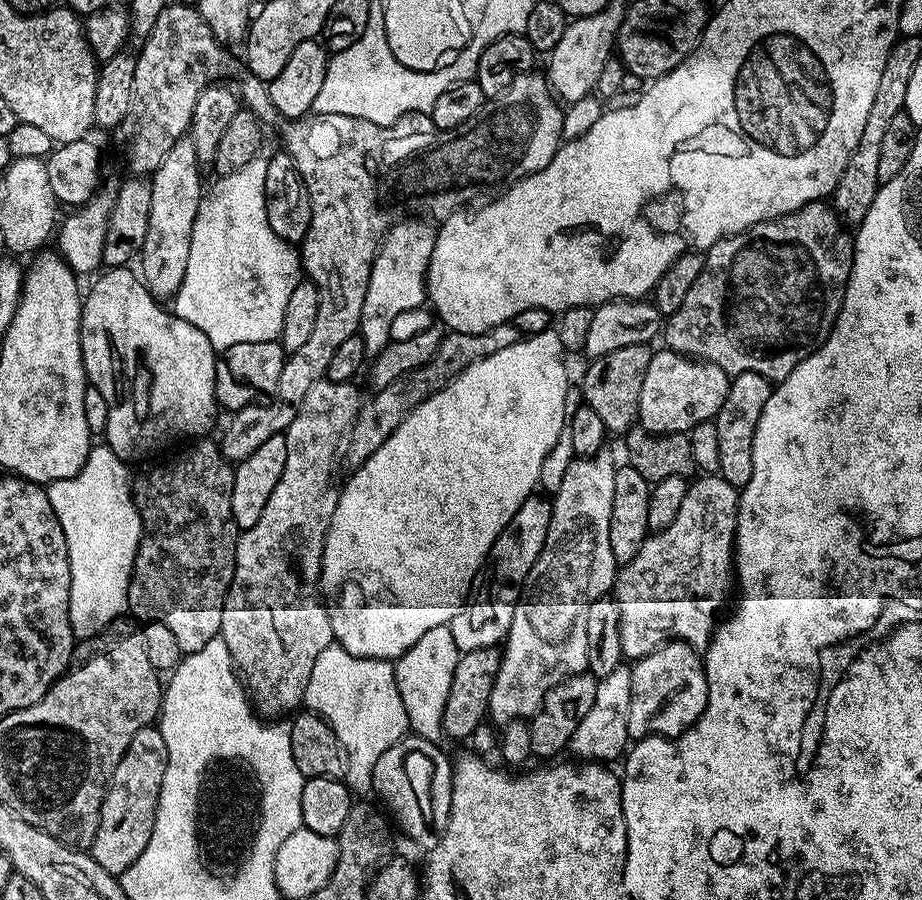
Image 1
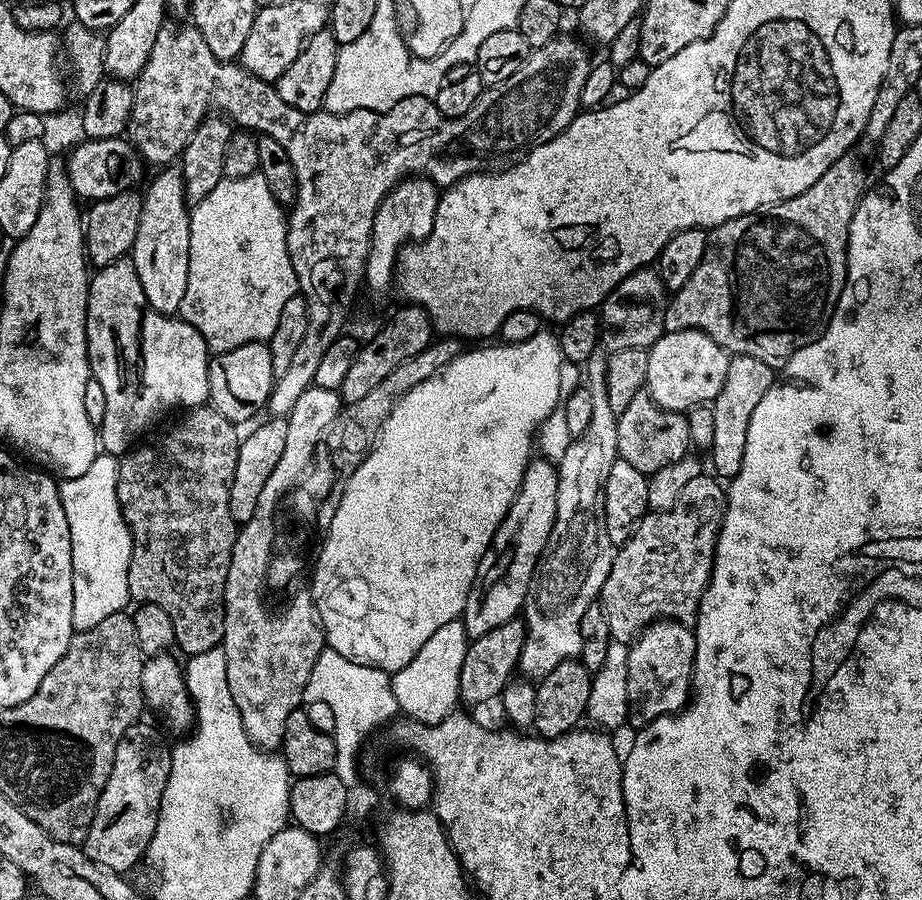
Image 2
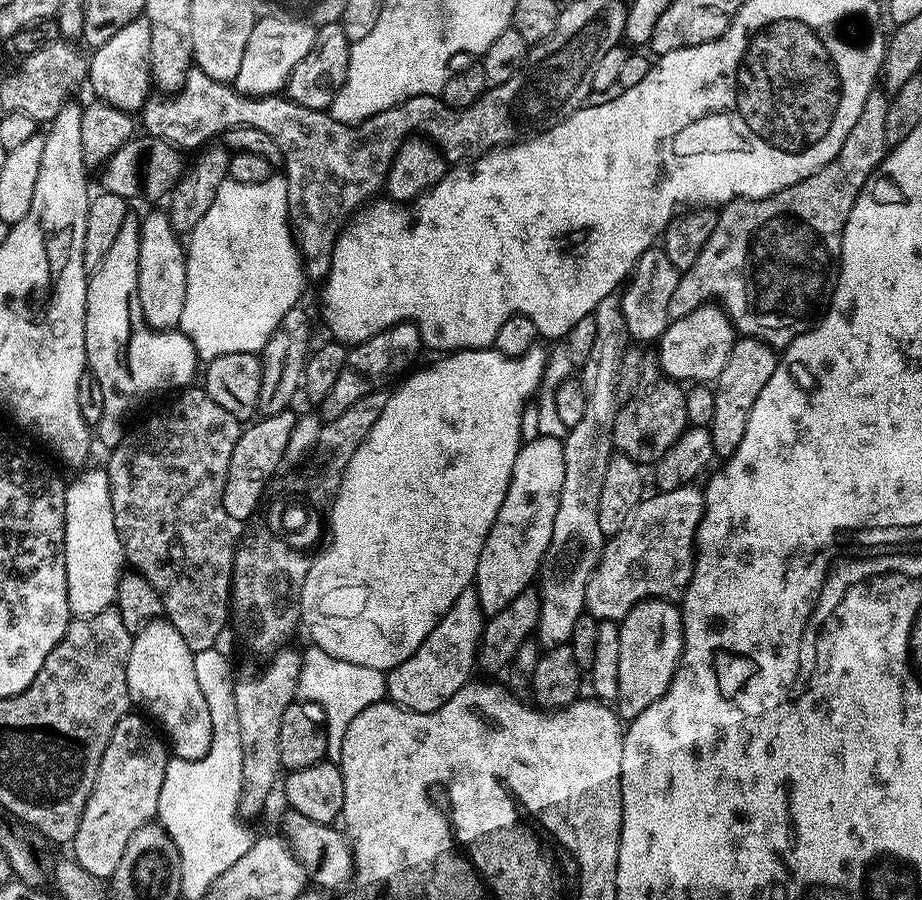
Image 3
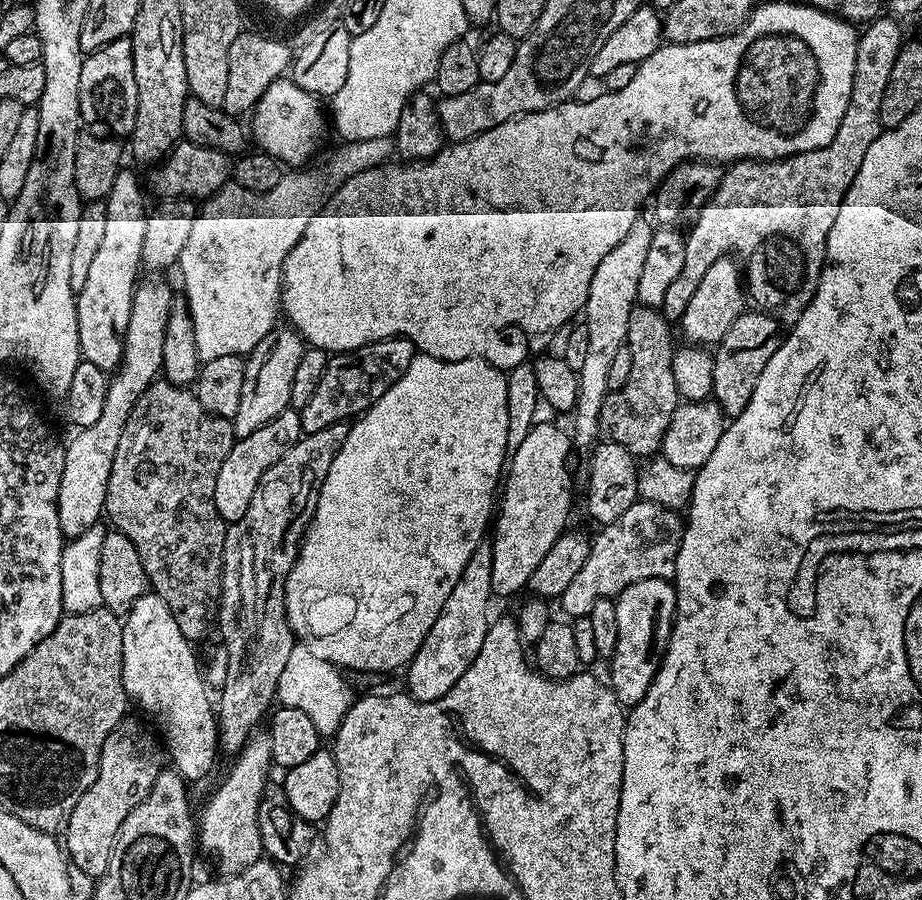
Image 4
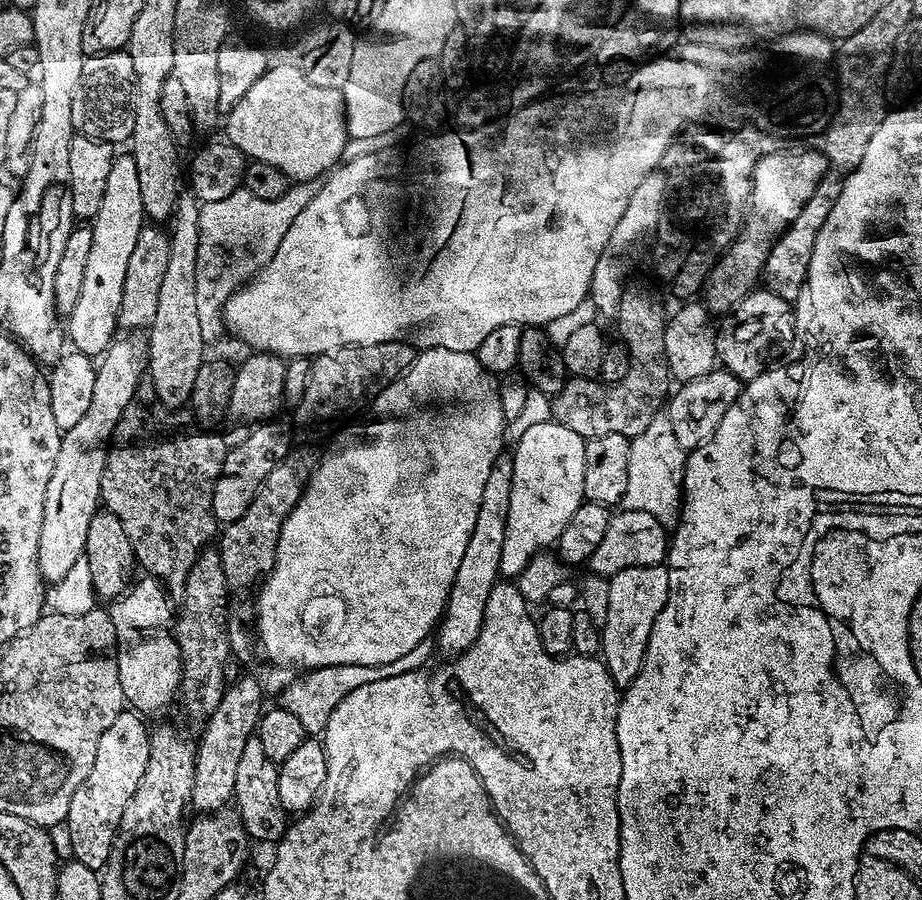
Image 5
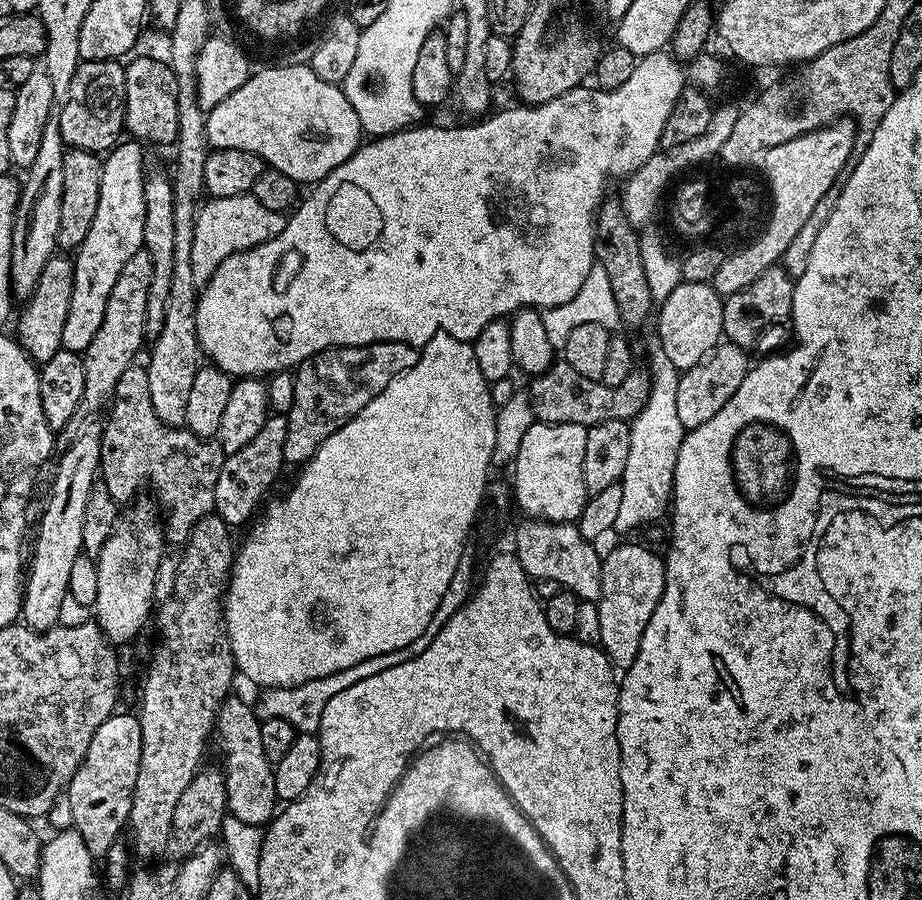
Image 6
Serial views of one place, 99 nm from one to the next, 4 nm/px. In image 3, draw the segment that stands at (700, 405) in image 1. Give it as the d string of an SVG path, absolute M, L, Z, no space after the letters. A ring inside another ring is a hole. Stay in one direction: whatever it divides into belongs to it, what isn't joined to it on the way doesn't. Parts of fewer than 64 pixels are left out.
M706 302L702 307L690 310L690 314L671 321L663 334L661 334L658 339L660 371L673 382L683 382L688 386L711 385L722 374L722 366L726 366L726 358L730 358L730 350L737 339L738 334L733 328L731 320L724 313L724 309L715 303Z

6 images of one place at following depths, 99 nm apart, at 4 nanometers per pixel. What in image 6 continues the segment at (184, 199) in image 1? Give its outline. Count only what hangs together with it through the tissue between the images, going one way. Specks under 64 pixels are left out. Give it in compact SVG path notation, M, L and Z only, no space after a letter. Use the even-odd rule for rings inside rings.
M85 427L63 451L40 525L34 528L36 541L30 544L30 563L26 568L24 598L20 605L23 623L35 632L45 632L60 623L62 598L70 595L72 571L76 568L76 559L82 556L82 510L86 510L86 498L100 470L100 428Z

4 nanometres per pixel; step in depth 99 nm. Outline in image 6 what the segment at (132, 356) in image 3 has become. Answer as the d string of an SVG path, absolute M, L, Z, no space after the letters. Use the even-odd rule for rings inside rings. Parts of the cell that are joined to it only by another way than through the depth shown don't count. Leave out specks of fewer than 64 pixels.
M117 143L103 157L102 190L98 194L98 210L94 210L94 222L90 222L90 230L80 247L74 252L74 290L70 294L70 310L66 314L66 327L62 330L61 348L71 352L83 353L90 344L90 337L98 332L102 326L102 314L106 314L106 298L110 298L110 290L114 290L114 282L118 282L118 274L122 274L122 266L134 258L136 252L144 246L142 226L146 222L146 208L144 202L144 164L145 149L139 143Z

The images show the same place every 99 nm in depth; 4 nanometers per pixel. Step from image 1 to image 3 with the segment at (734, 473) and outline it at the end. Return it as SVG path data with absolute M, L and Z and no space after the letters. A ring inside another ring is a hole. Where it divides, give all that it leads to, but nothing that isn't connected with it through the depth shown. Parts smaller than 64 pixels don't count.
M740 338L733 344L730 358L726 358L726 366L722 366L722 374L714 382L714 418L710 431L712 451L717 457L732 456L738 442L742 442L746 422L750 422L750 410L754 410L754 402L758 402L758 394L762 394L762 386L770 382L770 374L774 374L777 363L777 353L760 340Z

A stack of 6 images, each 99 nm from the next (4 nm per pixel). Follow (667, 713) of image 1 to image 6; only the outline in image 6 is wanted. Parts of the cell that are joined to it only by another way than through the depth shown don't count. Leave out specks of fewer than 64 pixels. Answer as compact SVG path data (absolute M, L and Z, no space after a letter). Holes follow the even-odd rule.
M620 544L603 553L601 562L602 590L596 609L598 622L602 622L602 638L599 647L604 649L613 669L626 670L638 658L638 646L642 646L642 634L654 606L662 598L664 589L665 557L651 552L644 544Z

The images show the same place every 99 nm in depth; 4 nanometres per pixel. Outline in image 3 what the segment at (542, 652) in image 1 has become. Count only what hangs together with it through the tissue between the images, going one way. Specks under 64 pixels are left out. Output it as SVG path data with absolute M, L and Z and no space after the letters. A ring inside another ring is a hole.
M615 295L598 302L591 317L594 322L594 344L590 346L590 354L582 366L581 372L584 373L579 373L578 376L580 385L584 387L586 411L582 413L578 426L571 428L563 438L566 478L562 482L558 514L554 514L554 534L538 573L538 640L544 646L567 644L571 641L574 622L585 615L586 586L598 566L606 543L602 526L598 526L598 494L602 494L602 478L606 476L609 458L614 455L611 435L612 418L618 411L616 379L620 373L624 350L630 344L630 335L620 308L620 300Z

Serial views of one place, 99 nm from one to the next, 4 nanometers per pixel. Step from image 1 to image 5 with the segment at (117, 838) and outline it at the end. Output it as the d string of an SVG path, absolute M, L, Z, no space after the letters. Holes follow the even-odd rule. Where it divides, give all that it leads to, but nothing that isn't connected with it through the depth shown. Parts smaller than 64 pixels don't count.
M133 710L120 712L118 718L114 718L110 730L106 730L98 742L98 754L94 754L94 766L90 766L86 782L82 782L82 786L74 790L74 798L70 798L66 821L68 844L72 847L71 855L82 862L82 866L100 870L108 863L126 802L134 798L134 790L138 790L138 782L142 782L142 774L146 774L146 762L150 762L152 737L144 722L145 717Z

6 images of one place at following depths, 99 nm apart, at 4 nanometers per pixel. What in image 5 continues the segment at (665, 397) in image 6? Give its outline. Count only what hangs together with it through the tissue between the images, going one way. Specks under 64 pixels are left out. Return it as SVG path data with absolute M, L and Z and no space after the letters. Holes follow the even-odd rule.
M668 415L656 416L654 422L642 430L642 434L630 439L630 470L626 474L623 507L627 510L642 510L642 514L658 518L664 528L675 529L682 519L685 459L686 449L678 446L678 438L674 438Z

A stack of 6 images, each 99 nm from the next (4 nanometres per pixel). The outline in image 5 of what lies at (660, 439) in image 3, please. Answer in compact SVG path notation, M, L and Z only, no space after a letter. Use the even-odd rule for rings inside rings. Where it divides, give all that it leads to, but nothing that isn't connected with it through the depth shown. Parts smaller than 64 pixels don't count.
M632 286L625 287L622 298L618 302L618 314L614 317L614 324L620 327L619 339L628 346L628 353L630 354L630 370L626 370L626 378L622 378L622 382L617 384L605 384L597 382L592 378L569 378L565 380L562 390L558 390L558 394L551 397L552 417L558 424L565 424L570 426L570 430L574 430L574 434L583 436L585 441L593 440L594 438L602 438L602 434L622 434L626 437L637 436L642 434L642 430L646 430L646 426L650 426L650 422L654 422L656 416L661 415L662 409L665 407L666 401L670 396L670 373L668 370L668 359L666 358L666 326L668 325L669 309L664 309L664 300L652 288L632 288Z

